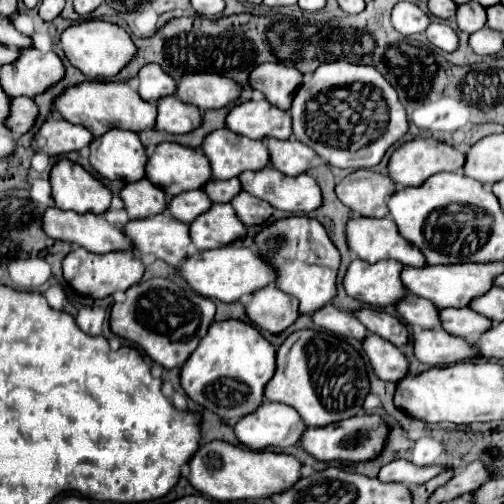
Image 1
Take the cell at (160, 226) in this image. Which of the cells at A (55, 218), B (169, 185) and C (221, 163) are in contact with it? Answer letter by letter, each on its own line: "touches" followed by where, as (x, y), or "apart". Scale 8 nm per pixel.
A: touches (129, 238)
B: apart
C: apart

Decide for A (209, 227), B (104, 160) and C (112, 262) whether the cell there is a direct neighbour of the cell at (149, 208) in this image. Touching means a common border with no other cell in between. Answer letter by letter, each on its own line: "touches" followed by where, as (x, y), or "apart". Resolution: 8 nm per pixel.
A: apart
B: touches (135, 180)
C: apart

